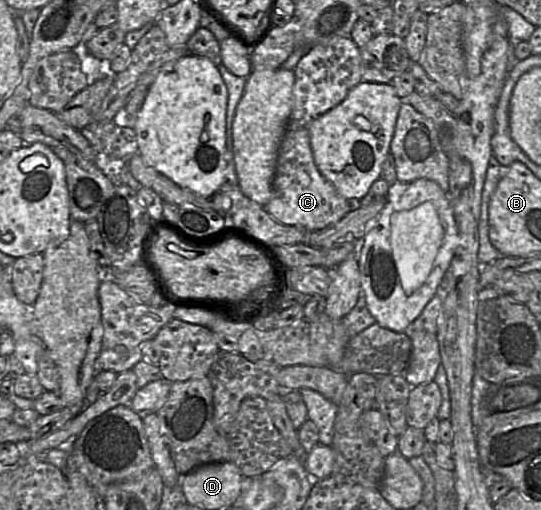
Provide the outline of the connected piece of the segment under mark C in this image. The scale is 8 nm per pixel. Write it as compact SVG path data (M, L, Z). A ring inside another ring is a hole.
M351 37L314 45L298 62L293 86L293 107L280 148L272 195L264 209L285 225L308 231L326 228L360 206L360 199L346 199L318 170L311 148L311 123L338 105L361 77L360 49Z

